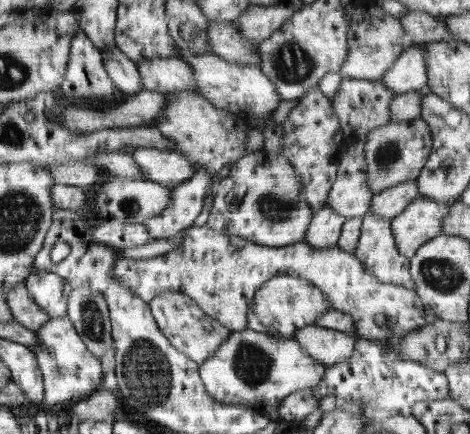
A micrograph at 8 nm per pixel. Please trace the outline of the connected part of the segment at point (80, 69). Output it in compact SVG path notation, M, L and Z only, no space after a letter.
M79 28L71 41L70 60L67 61L66 80L60 86L67 99L105 100L117 91L103 62L102 51L95 47L87 33Z

